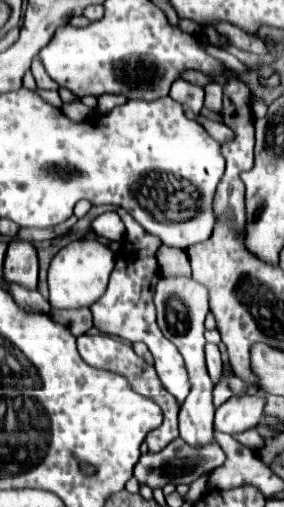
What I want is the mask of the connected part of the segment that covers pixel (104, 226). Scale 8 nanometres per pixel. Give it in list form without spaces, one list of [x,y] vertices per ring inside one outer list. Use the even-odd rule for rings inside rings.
[[[105,212],[95,220],[95,228],[99,236],[121,236],[123,238],[123,222],[117,212]],[[99,224],[99,228],[97,228]]]

